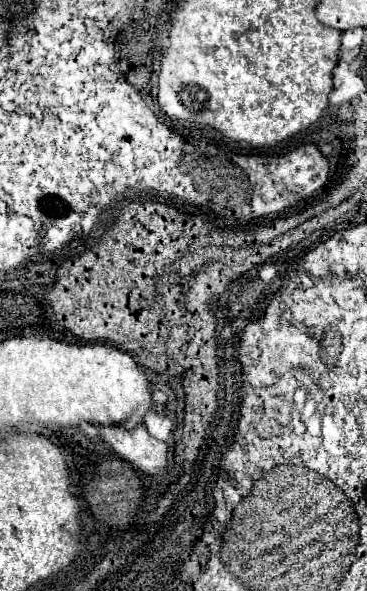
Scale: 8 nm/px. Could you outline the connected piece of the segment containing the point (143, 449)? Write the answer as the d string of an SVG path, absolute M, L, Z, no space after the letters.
M139 425L131 431L123 427L99 427L101 437L113 447L113 451L127 463L131 463L135 469L145 471L149 475L167 473L167 445L155 441L145 429L145 425Z

